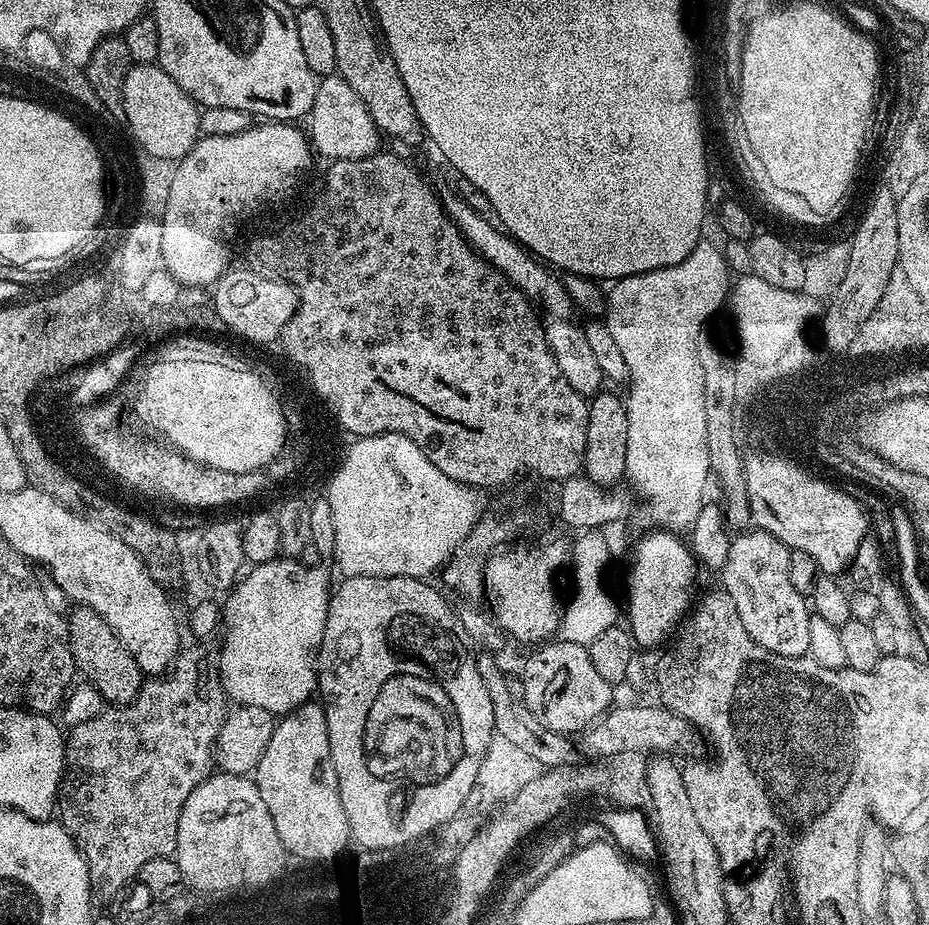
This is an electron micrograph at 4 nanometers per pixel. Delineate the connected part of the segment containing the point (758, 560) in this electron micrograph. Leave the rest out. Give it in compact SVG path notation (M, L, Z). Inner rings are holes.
M741 531L729 546L729 556L722 569L722 588L730 594L746 634L750 634L758 646L779 656L803 656L808 651L810 604L790 583L789 551L768 532Z

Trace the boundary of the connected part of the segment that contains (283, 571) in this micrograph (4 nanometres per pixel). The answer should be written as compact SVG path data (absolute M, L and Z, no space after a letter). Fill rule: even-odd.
M277 558L255 565L252 573L249 571L227 593L228 601L222 604L222 618L230 625L223 656L224 680L227 680L230 698L245 708L258 706L276 718L283 718L309 703L318 688L318 653L328 617L330 587L322 569L307 568L300 563L304 562L296 558Z

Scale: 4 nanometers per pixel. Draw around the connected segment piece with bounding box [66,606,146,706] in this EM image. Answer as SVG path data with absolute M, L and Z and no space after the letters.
M76 606L67 613L68 643L76 667L85 672L109 705L131 704L144 686L145 672L134 662L134 654L122 646L114 630L93 610Z

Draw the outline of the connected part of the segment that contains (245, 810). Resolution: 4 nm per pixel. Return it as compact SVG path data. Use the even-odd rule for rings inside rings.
M217 771L192 791L178 818L174 853L189 889L204 886L206 878L214 876L216 894L223 894L240 884L264 883L275 876L280 869L280 845L265 807L255 779L248 776Z

